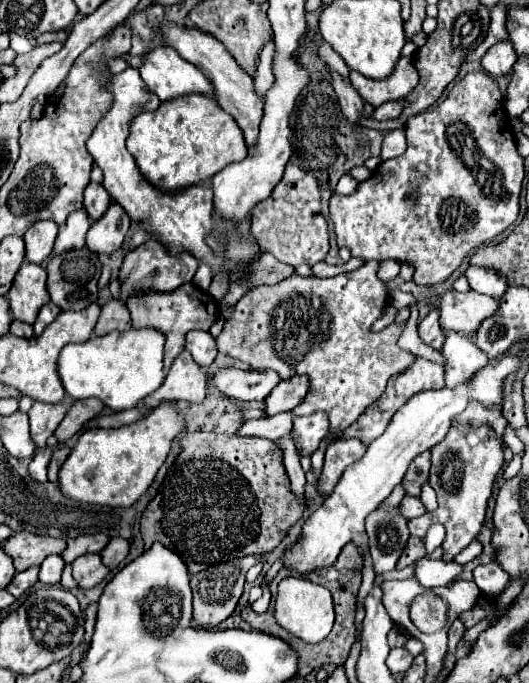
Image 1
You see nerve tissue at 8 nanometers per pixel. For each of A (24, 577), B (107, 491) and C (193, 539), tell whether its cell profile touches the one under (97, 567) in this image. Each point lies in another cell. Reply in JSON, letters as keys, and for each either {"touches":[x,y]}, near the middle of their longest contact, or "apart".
{"A":"apart","B":"apart","C":"apart"}

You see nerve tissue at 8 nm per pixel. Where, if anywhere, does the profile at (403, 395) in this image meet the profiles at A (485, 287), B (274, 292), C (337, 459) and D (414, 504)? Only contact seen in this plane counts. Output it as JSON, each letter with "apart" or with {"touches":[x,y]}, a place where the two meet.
{"A":"apart","B":{"touches":[380,395]},"C":{"touches":[356,438]},"D":"apart"}

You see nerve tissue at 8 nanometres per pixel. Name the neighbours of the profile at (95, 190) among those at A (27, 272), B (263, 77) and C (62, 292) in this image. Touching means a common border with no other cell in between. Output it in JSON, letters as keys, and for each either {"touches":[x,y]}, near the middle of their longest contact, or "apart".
{"A":"apart","B":"apart","C":"apart"}

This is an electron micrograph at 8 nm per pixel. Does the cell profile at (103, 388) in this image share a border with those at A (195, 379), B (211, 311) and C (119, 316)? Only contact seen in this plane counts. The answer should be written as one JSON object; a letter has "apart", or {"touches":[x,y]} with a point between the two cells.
{"A":{"touches":[154,390]},"B":{"touches":[164,341]},"C":{"touches":[111,332]}}

